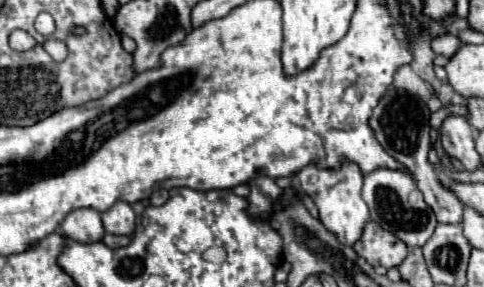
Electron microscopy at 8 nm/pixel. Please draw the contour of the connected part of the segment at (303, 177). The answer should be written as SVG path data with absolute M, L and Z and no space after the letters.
M342 159L338 169L322 169L314 163L298 171L298 187L306 193L320 211L322 225L332 231L344 245L354 245L368 221L368 205L362 199L362 171L356 163Z

